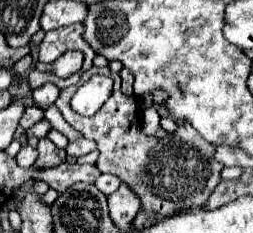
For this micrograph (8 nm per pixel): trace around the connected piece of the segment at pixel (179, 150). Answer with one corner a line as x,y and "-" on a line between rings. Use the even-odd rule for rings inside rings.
91,67
89,71
85,71
77,85
65,87
61,91
55,105
73,129
77,129
85,139
97,143
99,159
95,167
101,173
117,175
125,185
129,185
141,201
141,211
151,211
161,217
169,217
183,211
195,211
207,203
209,195
221,181
223,165
213,157
215,145
205,141
187,121
177,121
177,131
165,139
141,133
141,101
135,95
123,95
121,77
117,73
111,73
109,67
-
95,73
109,75
115,81
115,87
109,101
93,117
85,117
71,109
69,99
73,97
77,87

